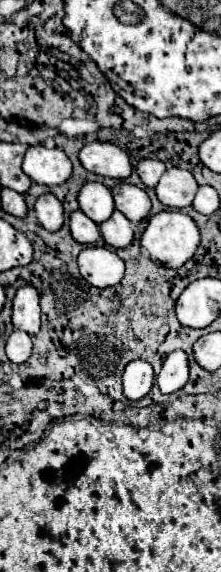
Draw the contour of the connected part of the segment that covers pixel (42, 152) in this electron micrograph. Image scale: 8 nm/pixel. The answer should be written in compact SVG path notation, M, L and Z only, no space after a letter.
M31 145L23 159L23 171L41 185L61 185L71 175L71 161L61 149L47 149L43 145Z

